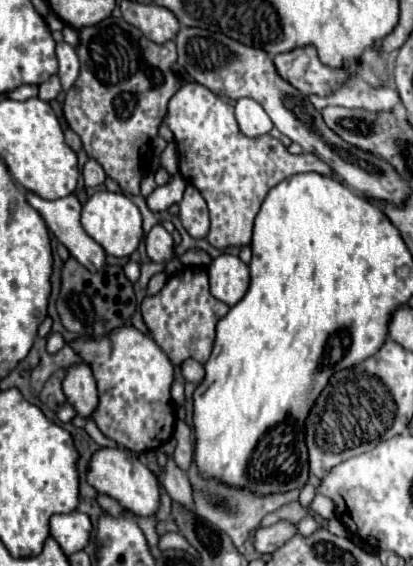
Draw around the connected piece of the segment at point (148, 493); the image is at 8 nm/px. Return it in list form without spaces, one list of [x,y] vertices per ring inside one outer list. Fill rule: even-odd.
[[[101,448],[93,458],[91,458],[91,468],[87,474],[87,480],[99,494],[107,494],[115,498],[125,510],[133,512],[139,518],[155,516],[161,506],[161,492],[159,492],[159,480],[157,476],[139,462],[137,456],[133,456],[129,450],[117,448]]]

